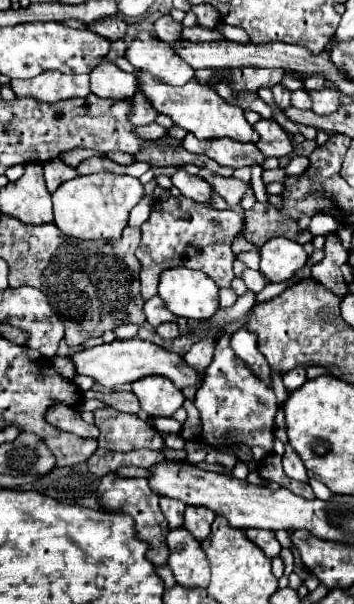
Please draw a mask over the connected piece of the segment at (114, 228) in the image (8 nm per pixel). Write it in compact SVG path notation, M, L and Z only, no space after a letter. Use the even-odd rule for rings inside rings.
M96 172L76 176L52 194L54 224L66 236L78 240L120 240L122 230L128 226L130 210L144 198L144 186L138 178L128 174Z

